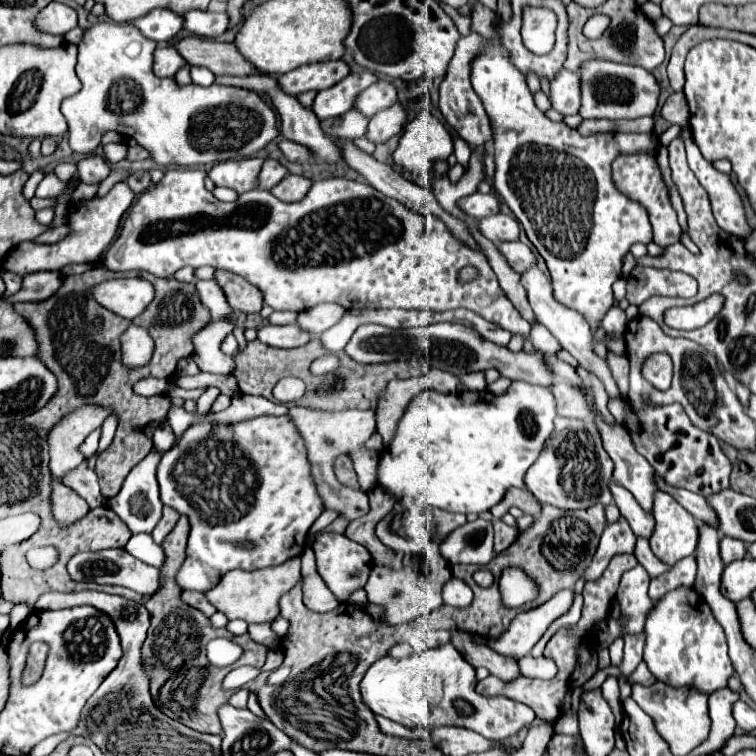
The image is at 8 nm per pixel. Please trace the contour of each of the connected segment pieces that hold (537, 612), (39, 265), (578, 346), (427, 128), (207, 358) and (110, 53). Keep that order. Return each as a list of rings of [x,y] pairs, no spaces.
[[[563,589],[555,593],[555,597],[551,597],[547,603],[519,613],[503,635],[491,638],[488,642],[500,644],[499,655],[521,659],[529,655],[531,647],[541,639],[551,621],[569,611],[571,603],[573,603],[573,591]]]
[[[121,181],[121,183],[115,183],[113,189],[101,199],[95,197],[85,203],[83,201],[71,203],[69,205],[71,231],[67,237],[63,237],[61,241],[57,241],[53,245],[39,245],[33,241],[19,243],[15,249],[11,249],[11,253],[7,253],[7,257],[3,259],[3,267],[11,273],[29,275],[35,271],[61,271],[69,263],[97,263],[99,257],[109,249],[113,239],[117,237],[121,217],[131,207],[133,197],[135,195],[129,189],[129,185],[125,181]]]
[[[539,267],[527,269],[527,273],[521,275],[521,281],[523,281],[523,287],[525,287],[525,291],[527,291],[529,305],[531,305],[533,313],[537,315],[537,319],[557,337],[557,341],[563,345],[563,349],[569,351],[569,353],[579,361],[579,365],[581,365],[583,369],[593,371],[593,373],[603,381],[603,385],[605,385],[605,389],[607,389],[609,395],[615,395],[615,397],[617,397],[619,391],[617,391],[617,385],[615,385],[615,381],[613,381],[613,377],[611,377],[611,373],[609,373],[609,367],[607,367],[605,359],[595,357],[595,353],[593,353],[593,349],[591,349],[593,333],[591,333],[589,323],[587,323],[579,313],[575,313],[573,309],[567,309],[565,305],[561,305],[561,303],[555,301],[553,289],[551,289],[551,281],[549,281],[549,277],[545,277],[545,275],[541,273]]]
[[[421,109],[419,113],[415,113],[413,119],[407,121],[399,145],[393,153],[393,161],[407,173],[411,175],[419,175],[427,181],[427,185],[431,183],[433,177],[433,163],[435,161],[445,161],[449,155],[453,153],[453,137],[447,131],[447,127],[427,109]]]
[[[219,319],[219,321],[209,321],[199,333],[193,337],[193,361],[199,365],[201,371],[207,373],[221,373],[221,375],[231,375],[233,373],[233,357],[221,353],[221,341],[229,335],[229,321]]]
[[[97,23],[89,27],[81,39],[79,57],[77,57],[77,77],[81,81],[81,91],[71,95],[63,101],[61,113],[68,124],[68,143],[75,153],[91,155],[105,131],[117,131],[123,137],[133,137],[143,149],[149,151],[151,159],[157,165],[169,167],[193,167],[193,165],[207,165],[219,163],[237,157],[249,157],[271,143],[277,131],[277,115],[275,111],[253,91],[227,87],[213,83],[209,87],[201,85],[185,85],[177,87],[173,79],[159,79],[153,75],[153,51],[155,43],[143,37],[133,25],[129,23]]]

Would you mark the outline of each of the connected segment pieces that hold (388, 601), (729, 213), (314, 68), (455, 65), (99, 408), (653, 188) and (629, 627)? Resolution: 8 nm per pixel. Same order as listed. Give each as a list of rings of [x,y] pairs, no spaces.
[[[437,545],[429,549],[427,555],[429,565],[429,577],[417,575],[417,571],[395,571],[391,567],[373,567],[371,571],[371,603],[383,605],[387,611],[387,623],[389,625],[403,625],[409,623],[421,615],[429,615],[431,611],[439,609],[443,605],[441,589],[443,585],[453,577],[449,563],[439,555]]]
[[[692,137],[684,143],[688,165],[699,179],[699,183],[703,185],[703,189],[709,193],[717,225],[735,237],[747,239],[751,235],[751,227],[747,225],[743,203],[733,183],[729,181],[727,175],[719,173],[712,163],[702,156]]]
[[[337,59],[337,61],[323,61],[323,63],[311,63],[311,65],[297,67],[295,71],[281,75],[277,83],[283,89],[283,93],[297,97],[311,89],[313,91],[327,89],[335,85],[337,81],[341,81],[343,77],[347,77],[347,73],[349,73],[349,67],[341,59]]]
[[[471,33],[467,37],[461,37],[457,47],[455,47],[455,55],[451,59],[451,65],[449,65],[449,71],[439,87],[439,109],[441,113],[445,115],[447,123],[469,143],[469,145],[481,145],[481,143],[487,143],[491,141],[491,123],[489,123],[489,117],[483,109],[483,103],[479,101],[477,93],[473,91],[471,87],[471,81],[469,81],[469,73],[471,73],[471,61],[473,57],[479,53],[481,49],[481,39],[477,37],[477,33]]]
[[[83,405],[77,411],[71,411],[59,421],[47,435],[49,455],[51,455],[51,472],[59,479],[69,469],[83,463],[85,455],[79,451],[85,437],[101,427],[111,409],[103,405]]]
[[[645,152],[617,157],[611,163],[611,175],[613,175],[615,187],[625,197],[629,197],[631,201],[641,203],[647,209],[649,219],[651,219],[651,225],[653,225],[653,243],[657,243],[661,247],[667,247],[671,243],[677,243],[679,237],[681,237],[681,227],[677,223],[677,213],[675,213],[673,205],[671,205],[669,189],[667,189],[667,185],[663,181],[663,175],[661,175],[661,169],[659,169],[657,159]]]
[[[641,564],[623,573],[619,581],[617,603],[621,609],[622,638],[643,631],[645,617],[653,607],[653,601],[648,596],[649,583],[650,577]]]

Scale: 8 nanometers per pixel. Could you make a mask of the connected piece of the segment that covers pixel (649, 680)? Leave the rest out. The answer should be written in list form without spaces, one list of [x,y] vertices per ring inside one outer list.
[[[641,663],[641,665],[637,665],[637,669],[635,669],[631,675],[627,675],[627,683],[629,683],[629,685],[635,685],[635,683],[653,685],[653,683],[655,683],[655,677],[651,677],[647,665]]]

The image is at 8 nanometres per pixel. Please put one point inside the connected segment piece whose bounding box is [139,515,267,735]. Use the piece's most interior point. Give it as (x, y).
(184, 685)

